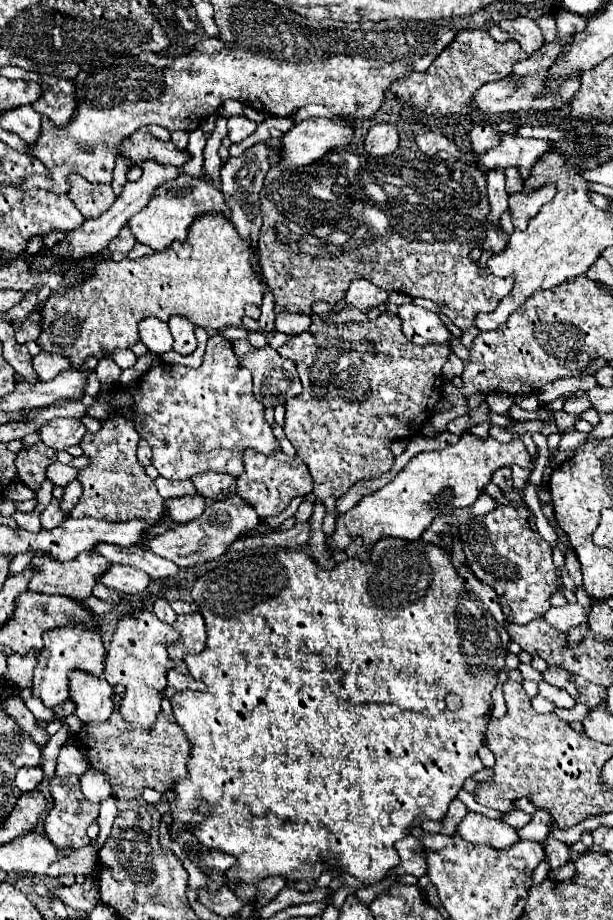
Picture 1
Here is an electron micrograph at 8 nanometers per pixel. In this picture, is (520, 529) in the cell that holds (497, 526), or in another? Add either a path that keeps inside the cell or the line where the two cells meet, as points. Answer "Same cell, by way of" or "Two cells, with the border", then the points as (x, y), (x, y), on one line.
Same cell, by way of (508, 526)

